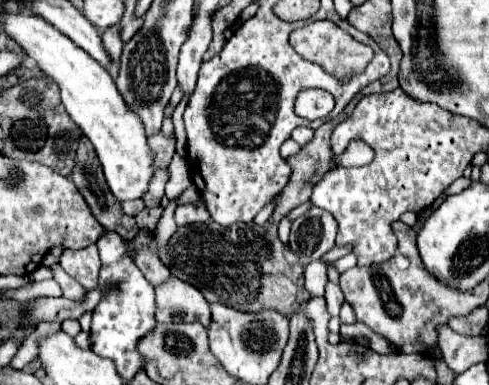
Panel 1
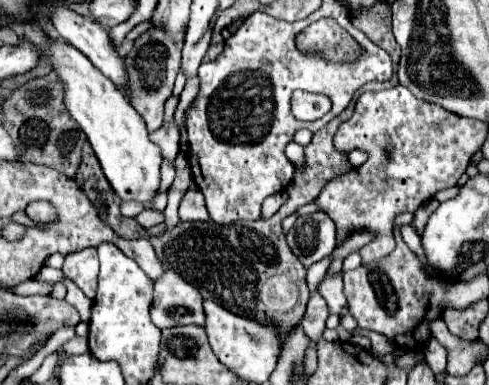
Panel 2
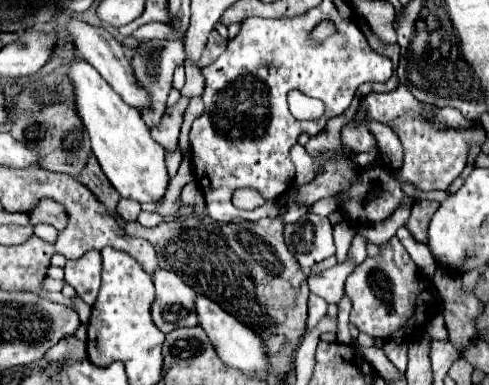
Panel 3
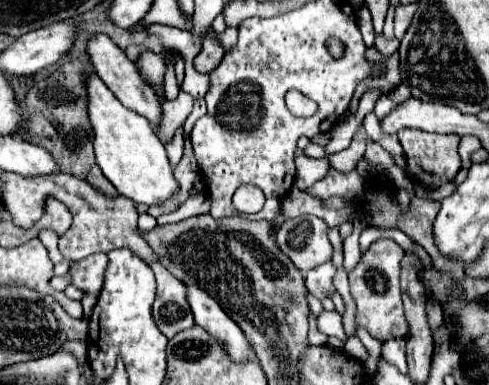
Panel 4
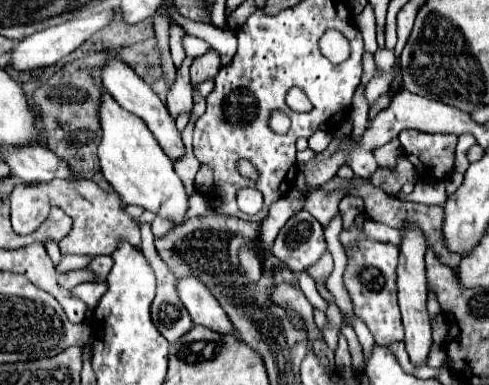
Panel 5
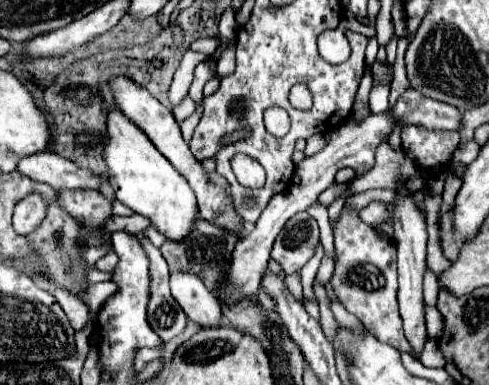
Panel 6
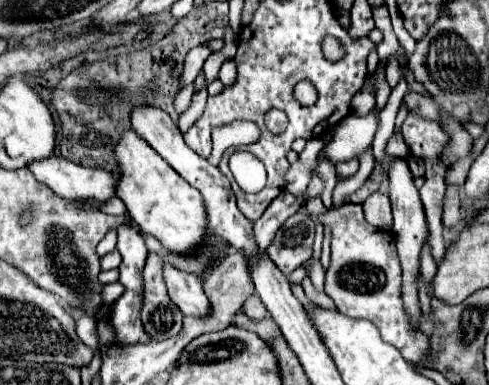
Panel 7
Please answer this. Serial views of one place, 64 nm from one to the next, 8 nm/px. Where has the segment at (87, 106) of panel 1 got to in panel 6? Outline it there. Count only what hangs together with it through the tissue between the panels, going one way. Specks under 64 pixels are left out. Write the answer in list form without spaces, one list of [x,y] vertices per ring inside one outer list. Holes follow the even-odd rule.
[[[112,110],[108,116],[108,146],[104,148],[104,160],[112,172],[110,186],[114,196],[132,208],[136,214],[150,220],[166,240],[180,242],[184,240],[198,220],[198,202],[190,184],[164,160],[164,156],[156,150],[156,146],[128,120],[120,110]]]

